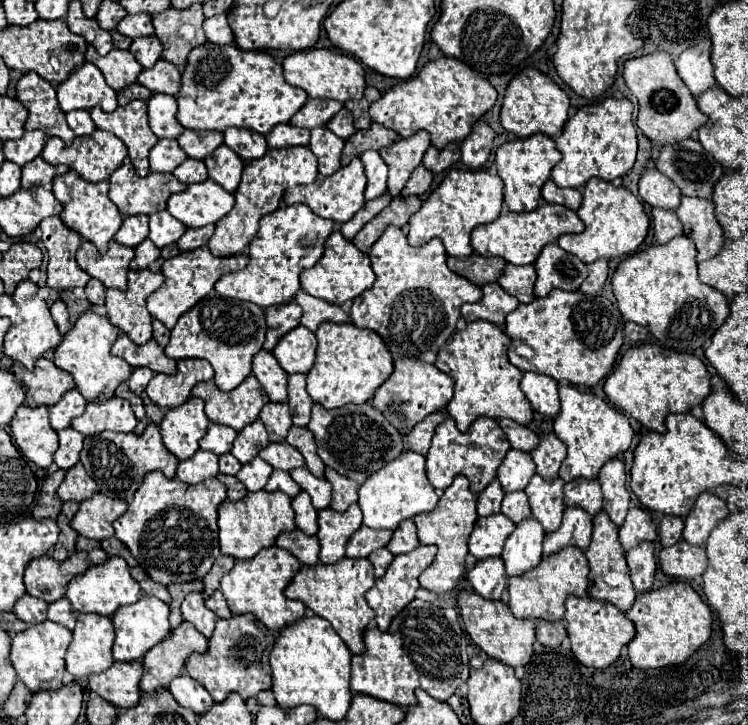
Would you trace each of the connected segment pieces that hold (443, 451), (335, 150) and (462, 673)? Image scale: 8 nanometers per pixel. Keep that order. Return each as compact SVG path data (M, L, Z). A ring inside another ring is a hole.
M447 417L437 425L433 435L431 449L427 453L427 477L435 489L445 491L457 475L465 475L469 479L471 491L479 495L497 477L497 467L503 463L509 449L511 447L507 443L507 437L495 419L479 417L467 433L461 433L455 427L455 421Z
M327 127L311 131L309 149L315 153L315 157L319 161L321 175L331 175L341 167L339 157L341 157L343 145L345 145L345 141L339 139L335 133L331 133Z
M411 601L393 621L389 631L379 631L379 629L367 629L365 631L365 647L367 651L363 655L353 655L351 659L351 691L361 693L361 695L371 695L375 699L399 705L399 707L409 707L415 705L415 689L427 691L431 697L437 701L447 701L459 685L463 685L469 677L469 635L461 629L459 623L451 623L445 619L445 613L441 607L427 603L427 601Z

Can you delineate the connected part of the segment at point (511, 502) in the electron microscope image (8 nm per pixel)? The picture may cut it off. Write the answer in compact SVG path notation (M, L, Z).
M523 491L505 493L503 515L509 517L513 523L521 523L523 519L527 519L531 515L531 509L529 509L529 503L527 503L527 495Z

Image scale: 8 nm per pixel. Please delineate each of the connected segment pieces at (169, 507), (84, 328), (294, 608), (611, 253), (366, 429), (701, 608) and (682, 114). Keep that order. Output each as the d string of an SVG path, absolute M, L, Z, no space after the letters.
M151 471L145 475L125 515L113 523L115 537L127 545L139 567L155 583L167 587L171 583L203 581L213 561L221 555L217 511L225 499L227 491L219 479L207 479L191 487L179 483L179 479L167 479L161 471Z
M93 309L77 319L73 329L63 337L61 345L55 349L55 365L63 371L69 371L77 391L87 401L97 401L101 395L111 399L117 385L125 383L131 377L131 365L119 357L111 355L111 345L119 337L119 329L109 323L109 319L99 317Z
M271 547L269 551L263 551L263 555L257 555L257 559L251 559L251 563L235 563L235 567L221 579L221 593L225 595L231 613L251 613L267 629L283 631L283 627L299 621L307 609L301 601L293 601L283 595L285 587L291 583L299 567L301 563L293 555L287 555L287 551L279 547Z
M591 179L585 185L583 203L577 215L585 223L585 231L579 235L563 235L557 239L557 245L579 257L583 263L631 255L639 249L649 231L649 217L645 215L641 201L625 187L615 187L601 179Z
M315 403L307 429L315 435L317 453L323 463L359 485L403 451L401 433L369 403L345 405L333 411L327 411Z
M669 583L647 595L637 595L635 605L625 615L637 629L635 639L627 645L629 661L643 671L681 665L711 637L711 609L687 583Z
M655 51L645 57L629 59L625 63L623 77L639 103L637 127L649 141L661 147L679 143L683 139L689 139L707 121L707 117L699 111L695 97L691 95L691 91L687 91L687 85L681 81L669 53Z

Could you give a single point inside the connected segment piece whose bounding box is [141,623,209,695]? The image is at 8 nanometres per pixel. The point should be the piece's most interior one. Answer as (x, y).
(162, 664)

